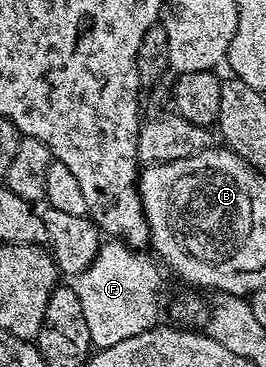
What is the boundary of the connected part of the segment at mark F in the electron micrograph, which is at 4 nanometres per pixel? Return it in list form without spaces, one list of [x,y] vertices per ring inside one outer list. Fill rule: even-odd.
[[[108,239],[102,243],[88,270],[76,279],[75,287],[87,321],[89,340],[96,349],[110,348],[158,325],[161,272],[145,254],[122,240]]]

